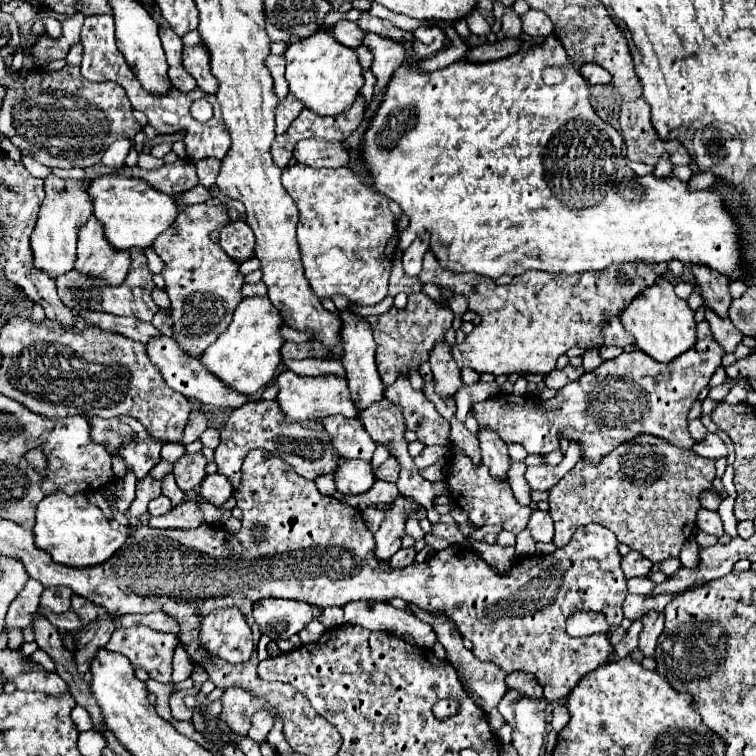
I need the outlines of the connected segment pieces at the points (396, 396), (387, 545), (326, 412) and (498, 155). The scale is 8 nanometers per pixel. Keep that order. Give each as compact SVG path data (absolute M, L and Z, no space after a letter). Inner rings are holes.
M400 374L400 378L388 386L386 398L402 406L408 430L414 430L424 446L444 446L444 442L450 440L450 424L440 418L432 402L424 398L422 390L414 390L410 386L408 376Z
M400 496L392 502L392 508L388 512L384 512L380 530L374 534L376 558L390 560L400 550L406 518L410 512L414 512L418 508L420 508L420 504L408 502L408 498L400 498Z
M286 370L276 378L276 384L280 388L278 404L280 404L282 412L286 414L288 422L320 420L320 418L326 418L332 414L342 414L346 418L358 418L358 414L360 414L360 410L356 410L356 404L352 402L346 378L336 378L336 374L332 374L332 376L298 376L298 374Z
M552 34L548 36L540 46L518 52L514 56L496 60L496 62L468 62L460 60L454 62L442 70L436 72L420 72L416 68L400 66L396 74L392 76L384 100L378 108L378 114L374 116L370 128L366 130L364 136L364 150L362 150L362 164L372 172L374 186L380 194L386 198L398 202L402 212L410 218L410 224L404 232L400 232L400 242L398 248L406 250L416 236L424 234L426 230L432 232L430 240L430 250L436 256L442 256L446 268L452 272L474 272L482 274L488 278L498 278L502 274L518 276L524 274L526 270L544 270L544 272L564 272L564 274L576 274L576 272L586 272L586 270L602 270L608 268L610 264L622 264L622 262L648 262L648 264L658 264L658 262L670 262L670 260L680 260L680 262L690 262L690 264L702 264L708 266L726 278L730 282L736 282L738 278L744 280L746 272L742 270L742 244L740 244L740 230L738 224L722 200L722 194L718 194L714 188L706 190L690 190L688 182L678 180L676 176L666 176L666 178L656 178L654 174L648 176L636 176L632 168L626 164L626 154L624 154L624 138L622 134L612 128L608 122L598 118L590 106L590 92L584 76L570 64L564 48L560 46L560 40ZM548 64L562 64L566 66L566 78L558 86L546 86L542 82L542 70Z

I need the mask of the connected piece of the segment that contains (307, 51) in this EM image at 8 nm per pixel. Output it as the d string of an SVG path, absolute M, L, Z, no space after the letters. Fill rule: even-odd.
M318 32L310 38L296 40L284 52L286 56L286 80L290 84L290 94L296 94L306 108L322 116L336 116L352 108L352 102L358 98L360 88L364 86L362 66L358 62L356 50L344 48L330 32Z

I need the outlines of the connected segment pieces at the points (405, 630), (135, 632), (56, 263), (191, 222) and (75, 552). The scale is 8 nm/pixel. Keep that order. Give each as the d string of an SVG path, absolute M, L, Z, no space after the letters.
M348 602L344 606L344 624L358 624L368 630L382 630L422 648L432 648L436 642L430 624L418 620L414 614L394 608L388 602Z
M130 626L116 630L106 650L122 654L132 666L140 666L152 680L170 682L172 654L179 640L170 633L156 632L146 626Z
M50 174L44 180L46 198L42 202L40 216L32 232L32 254L34 254L34 266L38 270L44 270L50 278L66 274L68 270L74 268L78 230L92 216L92 198L88 198L88 182L92 180L90 178L84 178L82 182L62 180L56 178L54 174Z
M194 204L180 212L176 222L152 244L154 252L164 260L162 276L172 300L170 316L174 320L174 340L192 358L200 358L202 352L216 342L228 328L236 306L242 302L240 288L244 276L238 272L238 264L208 236L212 230L220 232L228 220L226 206Z
M48 494L40 500L36 510L36 548L46 550L54 562L70 568L88 568L104 564L126 542L126 538L133 534L134 531L131 529L123 534L118 530L112 530L102 510L98 506L92 506L84 494Z

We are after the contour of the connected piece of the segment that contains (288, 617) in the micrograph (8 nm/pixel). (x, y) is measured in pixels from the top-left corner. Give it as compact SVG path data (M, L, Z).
M264 598L254 604L252 616L260 632L270 640L288 640L314 618L314 606L298 600Z

